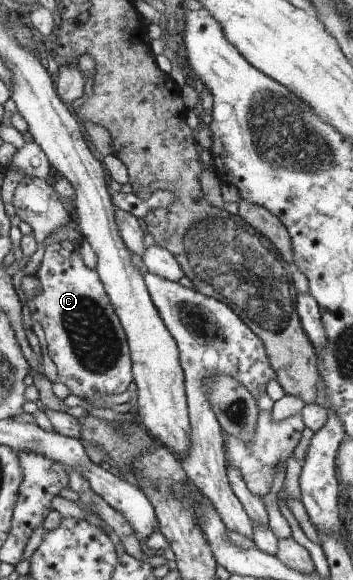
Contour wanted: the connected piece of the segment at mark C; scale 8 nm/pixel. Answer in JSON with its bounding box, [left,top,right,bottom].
[28,240,131,399]

